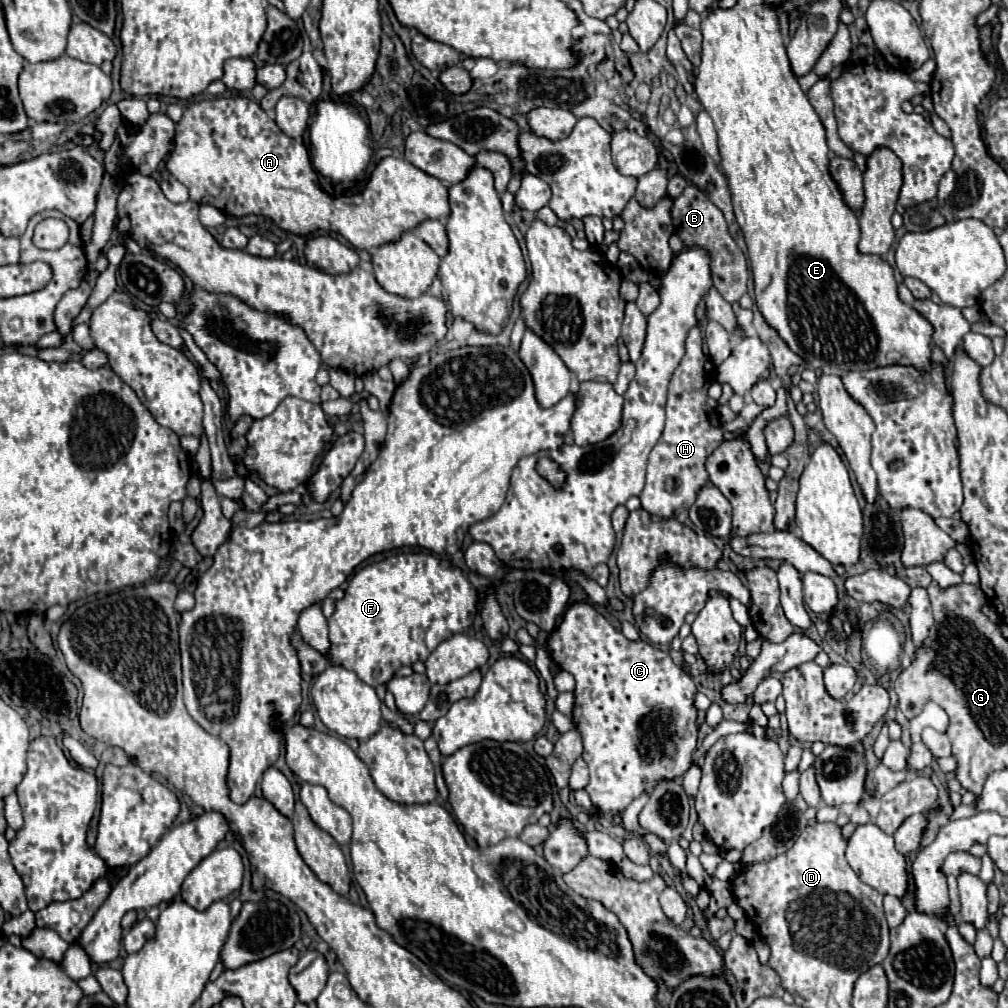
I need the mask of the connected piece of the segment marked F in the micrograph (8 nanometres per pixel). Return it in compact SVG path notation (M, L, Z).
M424 552L396 554L380 562L368 564L364 568L358 568L352 574L348 588L344 590L344 598L334 602L334 614L328 618L330 650L326 656L318 654L318 650L306 644L298 632L292 634L292 646L296 648L302 672L318 676L326 666L334 662L356 672L360 680L376 688L380 684L386 684L400 666L414 664L418 660L424 662L440 642L470 628L476 612L478 612L478 594L468 582L468 578L462 574L462 570L454 566L450 560L442 560L434 554L424 554Z

